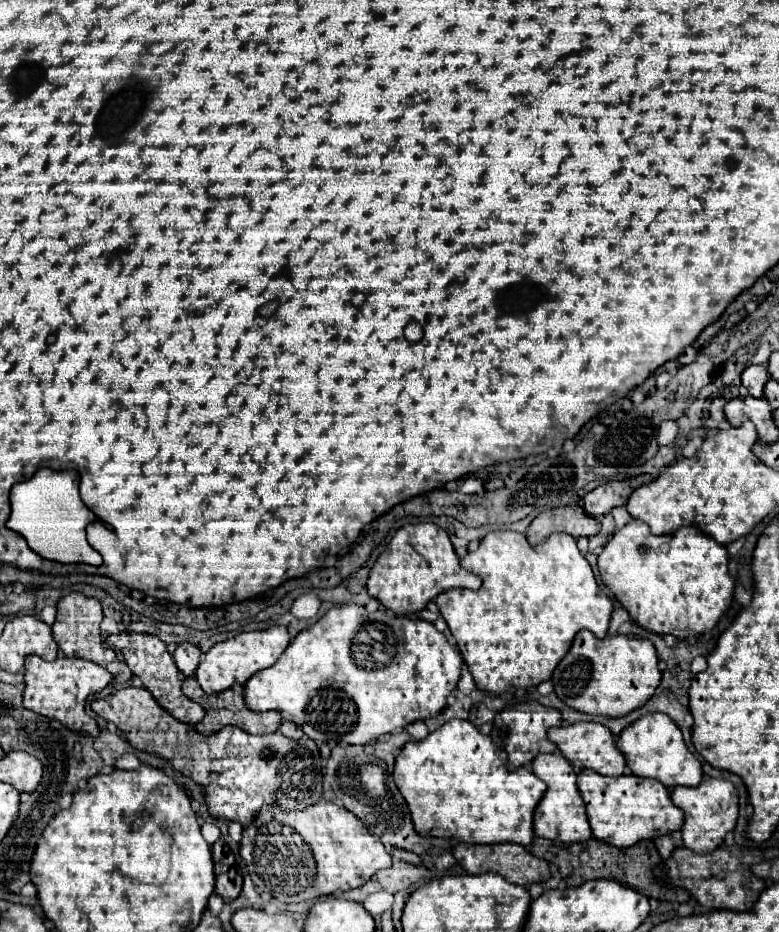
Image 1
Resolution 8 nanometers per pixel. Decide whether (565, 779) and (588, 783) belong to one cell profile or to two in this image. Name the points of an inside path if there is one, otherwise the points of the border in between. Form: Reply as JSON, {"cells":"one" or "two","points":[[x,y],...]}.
{"cells":"two","points":[[577,771],[577,783],[585,807],[587,808],[587,817],[591,826],[592,836]]}

